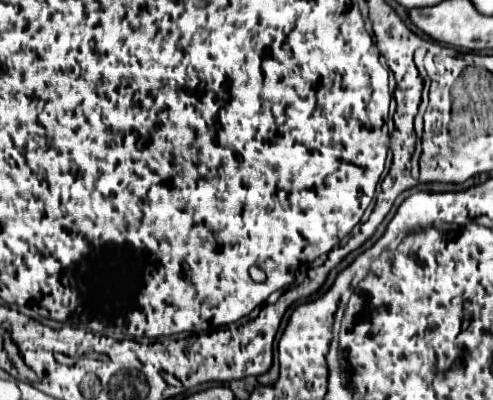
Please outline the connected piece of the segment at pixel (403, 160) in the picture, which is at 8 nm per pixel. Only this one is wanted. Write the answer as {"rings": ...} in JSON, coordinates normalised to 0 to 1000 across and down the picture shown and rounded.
{"rings":[[[838,363],[797,378],[793,428],[785,433],[785,443],[773,455],[773,483],[763,488],[761,503],[789,508],[795,518],[809,483],[838,468],[834,383],[838,383]]]}

